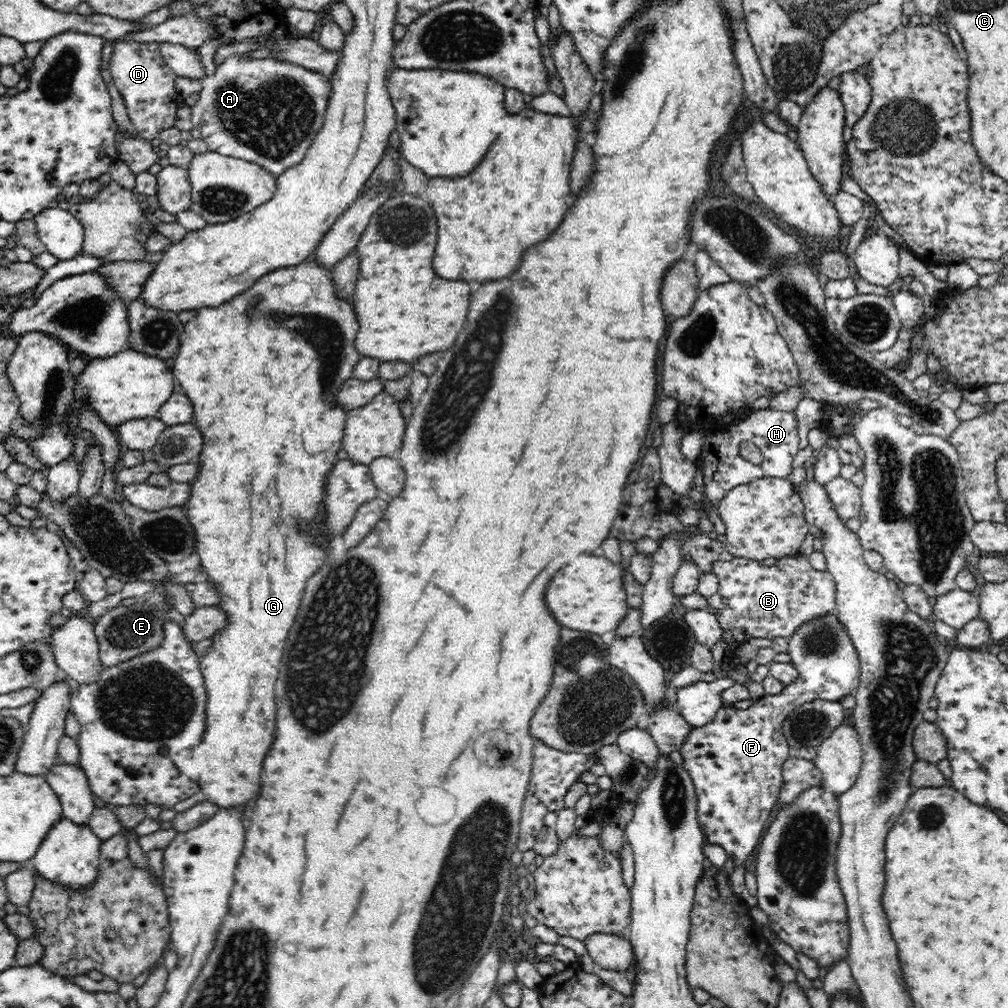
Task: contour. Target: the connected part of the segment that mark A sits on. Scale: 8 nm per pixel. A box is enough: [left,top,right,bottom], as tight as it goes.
[191,55,332,176]

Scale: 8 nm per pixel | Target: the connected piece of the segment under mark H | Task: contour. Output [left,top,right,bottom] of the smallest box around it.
[697,407,800,504]

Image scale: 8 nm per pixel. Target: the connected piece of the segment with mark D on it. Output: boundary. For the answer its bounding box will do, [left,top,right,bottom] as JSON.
[109,41,184,142]

